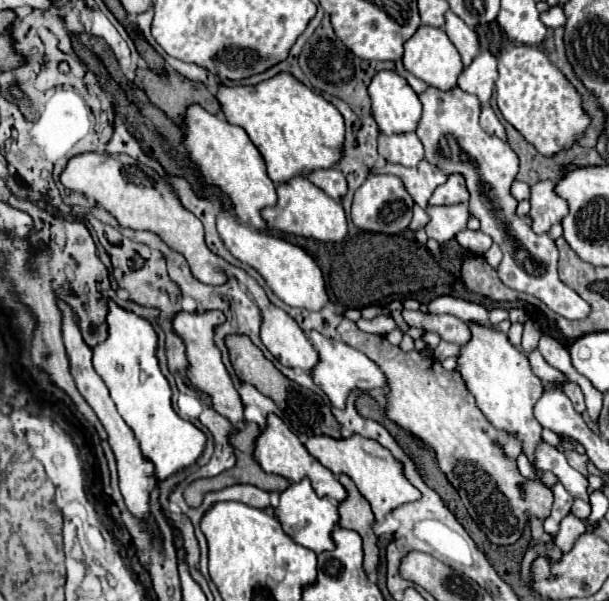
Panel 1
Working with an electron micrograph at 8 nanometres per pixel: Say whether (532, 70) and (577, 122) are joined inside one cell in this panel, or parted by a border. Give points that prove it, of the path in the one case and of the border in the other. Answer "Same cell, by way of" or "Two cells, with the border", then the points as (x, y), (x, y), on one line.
Same cell, by way of (535, 71), (552, 96)

